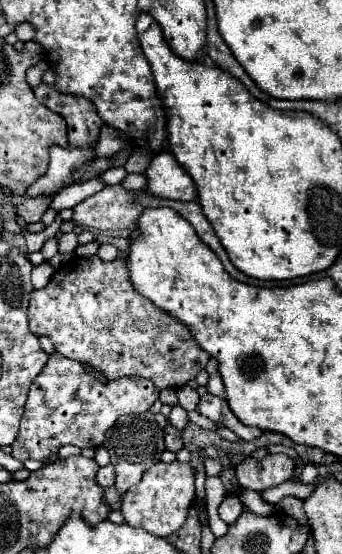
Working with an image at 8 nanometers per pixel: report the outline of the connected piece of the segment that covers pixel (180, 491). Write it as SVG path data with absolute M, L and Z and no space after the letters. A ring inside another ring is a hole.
M156 462L148 468L138 484L134 484L122 498L122 516L130 526L142 526L156 536L170 536L186 522L194 498L194 468L188 462Z

